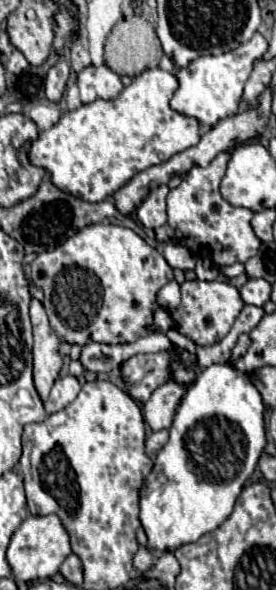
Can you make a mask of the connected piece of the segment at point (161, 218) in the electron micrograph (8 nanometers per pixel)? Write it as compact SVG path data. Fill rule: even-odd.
M157 186L137 208L137 216L145 228L159 228L167 222L165 198L169 194L167 186Z

